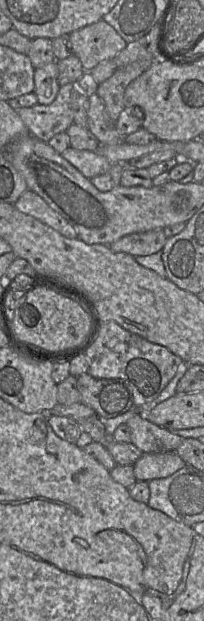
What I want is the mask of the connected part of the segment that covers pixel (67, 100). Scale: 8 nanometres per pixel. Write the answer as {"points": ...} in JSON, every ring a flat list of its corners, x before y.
{"points":[[77,82,60,86,57,97,51,104,38,103,32,107,18,109,18,115,30,134,48,142,56,134,65,132,74,123,71,93,76,85]]}

